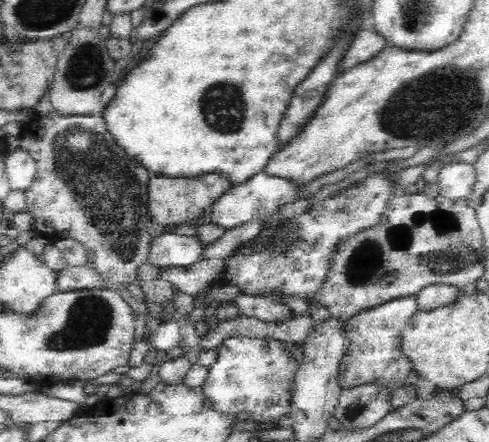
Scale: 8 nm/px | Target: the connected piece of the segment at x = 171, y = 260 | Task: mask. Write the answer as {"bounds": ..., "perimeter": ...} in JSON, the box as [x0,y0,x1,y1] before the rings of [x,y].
{"bounds":[148,229,206,268],"perimeter":[[[168,229],[167,232],[154,238],[148,262],[158,268],[166,268],[166,266],[188,268],[202,261],[206,246],[195,236],[182,236]]]}

